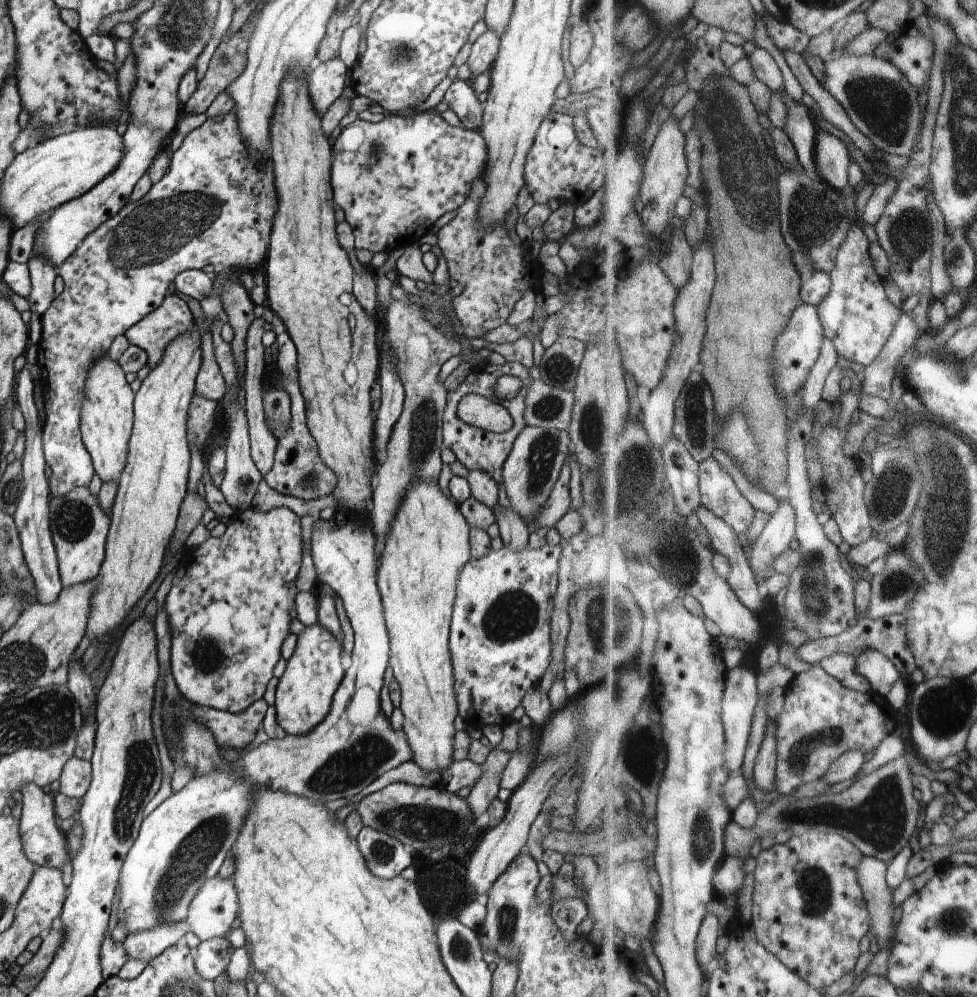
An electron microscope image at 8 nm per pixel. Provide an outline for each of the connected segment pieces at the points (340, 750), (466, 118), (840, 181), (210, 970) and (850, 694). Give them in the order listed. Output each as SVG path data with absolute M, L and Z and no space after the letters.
M368 511L367 517L350 516L349 521L341 527L329 523L326 527L314 524L310 540L310 554L319 584L330 586L342 599L355 634L354 650L344 678L334 693L331 708L326 718L308 734L286 735L285 738L277 739L259 738L257 742L241 749L240 758L234 760L230 768L210 770L202 776L192 777L184 788L171 794L144 818L138 838L124 859L117 886L116 895L120 896L118 924L125 924L128 934L146 932L160 924L174 924L185 920L192 898L198 894L206 880L218 874L226 854L232 850L236 836L240 834L238 830L242 828L246 814L254 806L254 794L258 790L280 790L320 802L340 798L350 800L388 770L398 768L402 762L412 761L412 750L406 734L402 730L394 730L389 718L380 708L379 694L384 686L384 672L389 665L390 636L384 620L382 596L377 586L378 558L381 554L376 550L376 538L372 522L368 520Z
M454 79L442 100L458 116L462 128L478 131L482 126L483 103L478 100L471 80Z
M826 130L818 134L818 176L834 188L844 190L850 184L852 152L848 144Z
M226 937L202 941L196 948L196 970L202 978L215 981L232 960L235 948Z
M815 664L792 680L782 692L784 710L778 727L779 767L777 791L797 794L804 784L824 779L837 760L850 751L874 752L888 736L905 728L900 710L894 710L885 694L858 692Z

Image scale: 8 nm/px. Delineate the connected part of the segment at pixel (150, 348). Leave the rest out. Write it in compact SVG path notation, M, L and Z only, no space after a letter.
M176 293L166 295L160 306L126 331L126 338L134 346L146 351L146 366L150 371L158 366L164 350L180 334L192 332L195 322L188 304Z

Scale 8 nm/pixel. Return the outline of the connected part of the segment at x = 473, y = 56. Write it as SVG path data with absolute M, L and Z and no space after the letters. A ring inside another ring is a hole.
M487 28L486 32L472 44L466 61L471 72L471 80L480 74L490 72L499 51L500 39L494 30Z

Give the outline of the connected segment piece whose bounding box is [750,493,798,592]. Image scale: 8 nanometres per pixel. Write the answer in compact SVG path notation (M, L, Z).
M785 493L779 502L778 511L773 515L764 534L757 539L755 548L752 551L751 565L758 580L761 581L762 589L766 592L766 584L776 572L774 572L774 562L790 549L794 538L797 537L798 516L796 516L796 506L790 502L790 498Z

